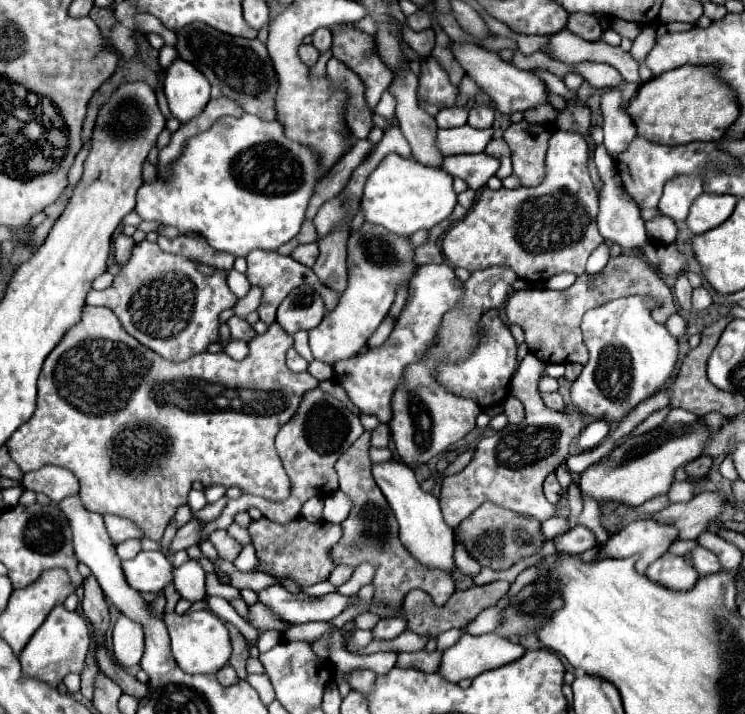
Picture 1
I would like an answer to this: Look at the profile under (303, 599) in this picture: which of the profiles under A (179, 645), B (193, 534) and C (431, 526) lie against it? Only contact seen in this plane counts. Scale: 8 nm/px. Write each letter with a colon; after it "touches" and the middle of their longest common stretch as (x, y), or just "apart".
A: apart
B: apart
C: apart

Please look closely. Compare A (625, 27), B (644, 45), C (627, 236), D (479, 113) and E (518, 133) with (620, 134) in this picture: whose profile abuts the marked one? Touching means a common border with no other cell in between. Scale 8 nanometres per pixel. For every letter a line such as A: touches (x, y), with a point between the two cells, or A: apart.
A: apart
B: apart
C: touches (608, 151)
D: apart
E: apart

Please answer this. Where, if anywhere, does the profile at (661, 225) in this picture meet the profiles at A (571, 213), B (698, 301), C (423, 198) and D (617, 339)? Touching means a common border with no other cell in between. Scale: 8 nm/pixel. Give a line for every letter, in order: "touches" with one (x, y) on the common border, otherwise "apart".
A: apart
B: apart
C: apart
D: apart

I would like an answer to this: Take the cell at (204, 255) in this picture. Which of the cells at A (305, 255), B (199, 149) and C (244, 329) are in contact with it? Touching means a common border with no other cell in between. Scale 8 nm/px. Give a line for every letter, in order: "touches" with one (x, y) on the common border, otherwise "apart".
A: apart
B: touches (209, 243)
C: apart

